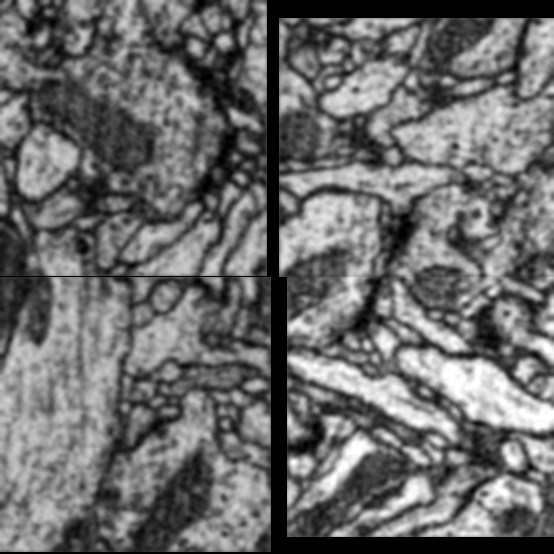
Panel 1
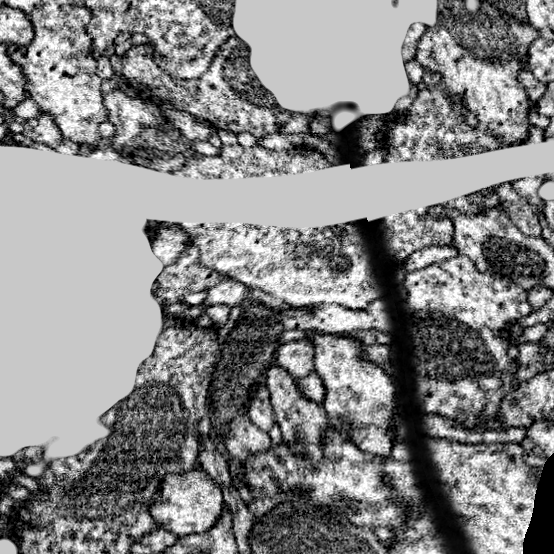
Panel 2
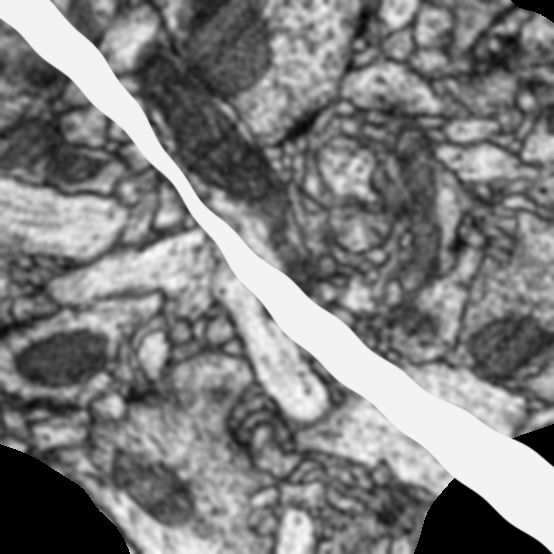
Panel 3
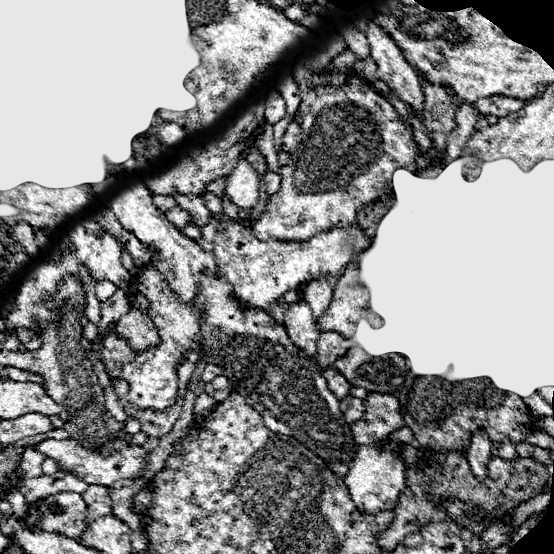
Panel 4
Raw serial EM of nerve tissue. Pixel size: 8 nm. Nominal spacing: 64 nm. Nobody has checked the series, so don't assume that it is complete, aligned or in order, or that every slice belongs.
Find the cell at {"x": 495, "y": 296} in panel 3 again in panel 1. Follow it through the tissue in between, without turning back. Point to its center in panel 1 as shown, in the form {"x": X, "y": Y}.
{"x": 553, "y": 237}

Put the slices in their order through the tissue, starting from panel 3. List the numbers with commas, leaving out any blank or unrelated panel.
3, 4, 2, 1

